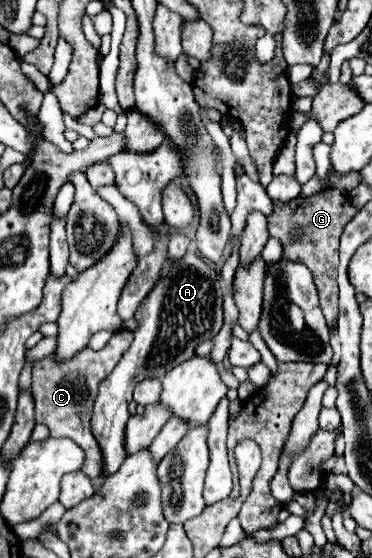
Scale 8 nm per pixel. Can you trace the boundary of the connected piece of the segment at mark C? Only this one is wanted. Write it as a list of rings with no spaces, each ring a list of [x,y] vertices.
[[[121,328],[111,336],[107,346],[97,352],[91,348],[83,348],[81,352],[77,352],[73,358],[69,358],[65,362],[57,362],[55,356],[51,354],[33,366],[31,390],[33,390],[33,398],[35,398],[35,420],[49,428],[51,438],[71,438],[77,446],[83,448],[85,462],[81,466],[81,472],[85,472],[93,482],[101,480],[103,458],[101,458],[99,446],[95,444],[95,438],[89,430],[91,408],[93,408],[93,402],[97,396],[99,382],[111,374],[115,364],[121,360],[123,352],[131,346],[131,336],[133,336],[133,332]]]

